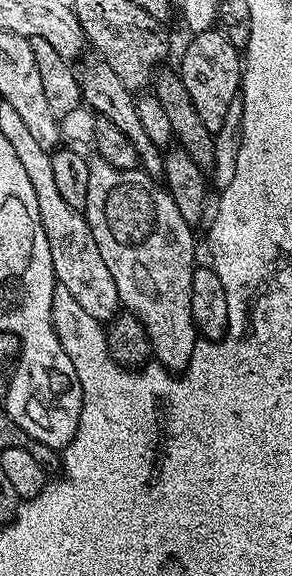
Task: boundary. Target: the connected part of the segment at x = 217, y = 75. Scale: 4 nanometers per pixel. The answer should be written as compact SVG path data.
M217 28L195 34L189 40L191 42L182 54L180 73L184 88L188 88L188 96L192 96L192 104L196 107L200 120L204 120L204 128L208 128L208 132L214 135L223 123L232 100L239 97L243 55L239 47L234 46L232 40L228 40L228 36L224 36Z

